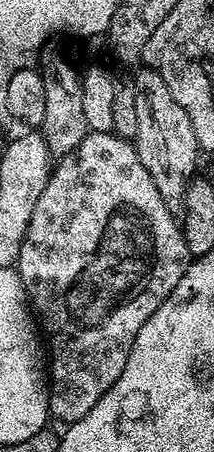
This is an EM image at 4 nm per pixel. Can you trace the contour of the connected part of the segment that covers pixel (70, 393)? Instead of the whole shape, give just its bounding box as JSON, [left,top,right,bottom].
[16,131,191,425]

